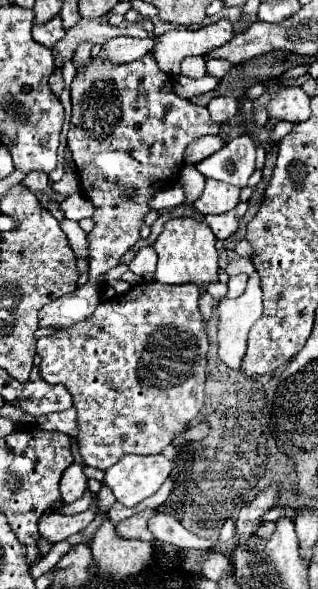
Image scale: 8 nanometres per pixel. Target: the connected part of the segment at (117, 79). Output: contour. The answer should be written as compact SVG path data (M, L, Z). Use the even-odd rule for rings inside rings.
M147 53L135 63L123 63L115 65L109 61L101 61L99 57L91 57L87 67L77 71L73 83L71 83L71 103L73 103L73 115L71 115L71 127L67 133L67 145L73 155L73 161L79 169L91 167L97 177L93 179L81 179L83 193L93 201L95 205L95 229L87 235L89 239L89 281L79 287L75 293L63 295L55 301L51 301L47 307L39 311L39 325L41 327L69 327L79 321L83 321L87 315L95 311L95 305L101 301L101 277L109 269L117 267L121 257L129 251L129 247L139 241L139 229L143 225L143 217L151 211L149 199L165 185L173 183L177 173L183 167L183 151L185 147L203 137L203 135L217 135L219 125L215 125L209 117L207 107L193 105L187 99L181 99L173 91L173 77L169 79L167 73L163 73L153 57Z

